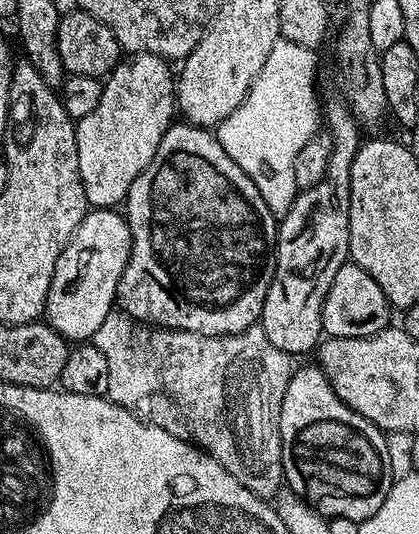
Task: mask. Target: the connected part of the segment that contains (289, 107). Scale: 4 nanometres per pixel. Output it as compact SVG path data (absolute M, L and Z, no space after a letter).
M278 38L275 46L271 46L271 54L267 54L267 62L263 62L263 70L259 70L255 82L251 82L243 102L215 128L217 141L223 150L227 150L239 170L243 170L251 182L255 182L259 194L263 194L263 202L267 202L267 210L278 218L291 210L299 191L295 182L295 158L299 158L299 150L303 150L306 142L317 135L323 120L319 100L317 104L317 55L314 49L299 46L299 42Z

